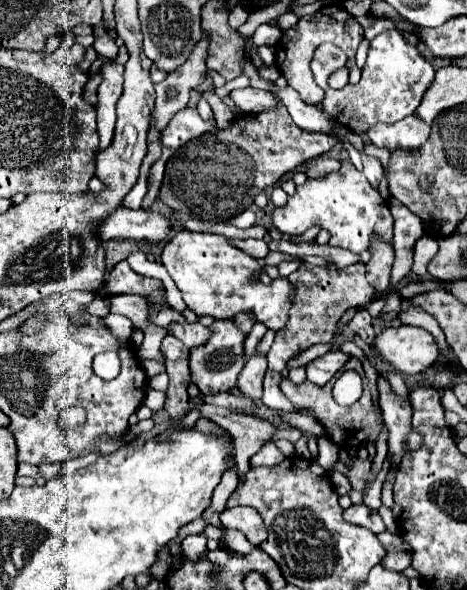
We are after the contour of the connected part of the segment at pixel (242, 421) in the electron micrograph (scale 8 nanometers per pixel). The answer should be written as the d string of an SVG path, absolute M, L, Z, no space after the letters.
M201 404L199 410L207 420L213 420L233 436L239 478L251 468L249 466L251 456L255 456L263 444L271 442L273 434L277 432L277 426L273 426L269 420L259 418L255 414L243 414L243 412L235 412L221 406L209 406L209 404Z

